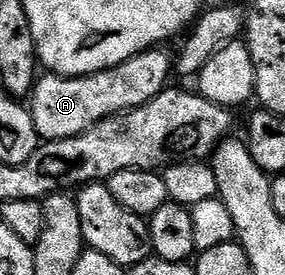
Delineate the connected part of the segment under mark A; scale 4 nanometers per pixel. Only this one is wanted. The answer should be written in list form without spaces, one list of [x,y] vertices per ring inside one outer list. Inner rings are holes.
[[[163,47],[146,49],[112,69],[102,69],[100,73],[90,73],[84,77],[60,77],[53,72],[43,75],[47,77],[40,76],[29,94],[33,127],[37,127],[40,138],[56,141],[76,137],[101,119],[152,101],[158,93],[168,88],[170,81],[167,80],[173,77],[173,57],[165,50]]]

